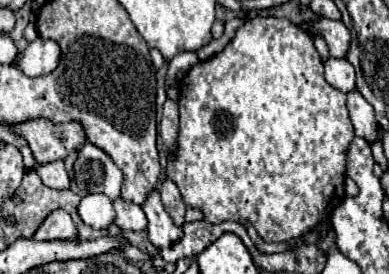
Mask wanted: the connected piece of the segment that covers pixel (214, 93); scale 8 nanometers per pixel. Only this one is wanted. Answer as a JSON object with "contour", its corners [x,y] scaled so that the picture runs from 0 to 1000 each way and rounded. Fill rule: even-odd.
{"contour":[[[653,62],[632,77],[602,128],[602,142],[576,172],[576,186],[555,193],[550,208],[504,230],[463,296],[463,485],[458,485],[458,551],[452,580],[432,595],[432,653],[442,653],[483,755],[509,755],[524,770],[530,807],[566,814],[566,807],[643,807],[663,858],[684,887],[720,887],[756,865],[776,865],[781,850],[802,843],[817,814],[848,799],[853,763],[884,734],[884,573],[895,522],[910,500],[905,449],[889,398],[889,339],[864,332],[833,296],[833,237],[823,201],[802,157],[802,135],[766,91],[746,84],[740,69],[710,62]]]}

